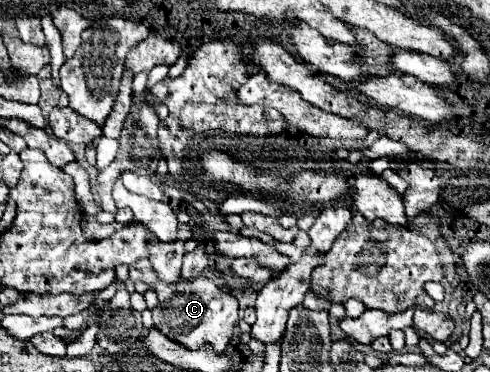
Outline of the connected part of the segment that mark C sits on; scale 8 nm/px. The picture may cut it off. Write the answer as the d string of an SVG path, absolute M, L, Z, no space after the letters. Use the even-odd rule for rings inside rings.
M140 259L138 263L130 265L130 279L144 281L158 293L158 307L152 309L152 315L154 315L154 325L166 337L186 345L188 349L200 349L202 345L208 343L218 353L226 351L226 347L234 335L234 325L236 325L238 313L240 313L240 307L238 307L238 301L234 295L216 287L214 281L208 277L196 277L192 281L180 279L172 285L162 283L156 277L148 259Z

